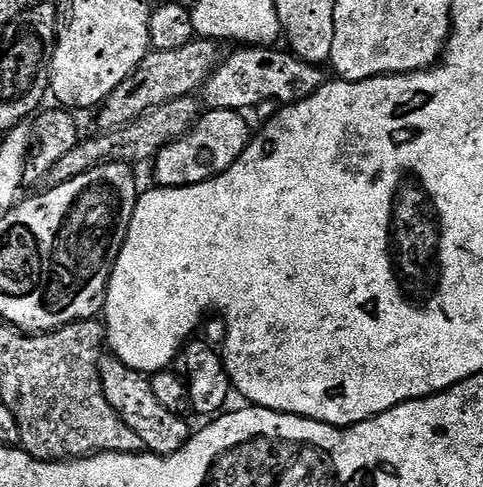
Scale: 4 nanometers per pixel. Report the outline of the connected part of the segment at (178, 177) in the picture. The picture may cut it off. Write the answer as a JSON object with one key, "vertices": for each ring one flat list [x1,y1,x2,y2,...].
{"vertices":[[206,110,197,124,183,137,179,137,171,145,164,147,156,159,152,160,153,179,158,188,190,187,216,175,222,175,247,149,251,138,249,123,240,111]]}

